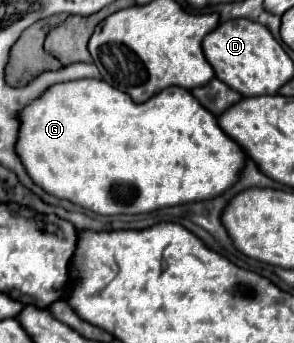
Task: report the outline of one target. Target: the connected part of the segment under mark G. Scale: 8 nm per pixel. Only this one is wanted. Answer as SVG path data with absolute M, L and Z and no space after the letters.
M74 80L74 82L64 82L64 84L54 84L52 88L46 90L46 94L34 102L30 102L30 106L26 106L20 114L22 120L22 128L20 128L20 136L16 142L18 148L18 156L26 168L26 172L32 176L32 180L42 186L46 192L58 196L58 198L66 198L82 208L88 208L96 214L102 216L114 216L114 214L146 214L146 212L154 212L158 208L166 208L166 206L178 206L178 204L188 204L188 202L202 202L202 200L212 200L222 196L226 190L230 190L244 166L246 166L246 152L242 150L240 144L236 144L220 126L218 120L212 112L206 112L206 108L202 108L202 104L198 104L198 100L194 100L190 90L178 88L178 86L170 86L164 92L156 94L154 98L150 98L144 104L134 104L130 100L130 96L126 96L126 92L108 86L102 80Z

